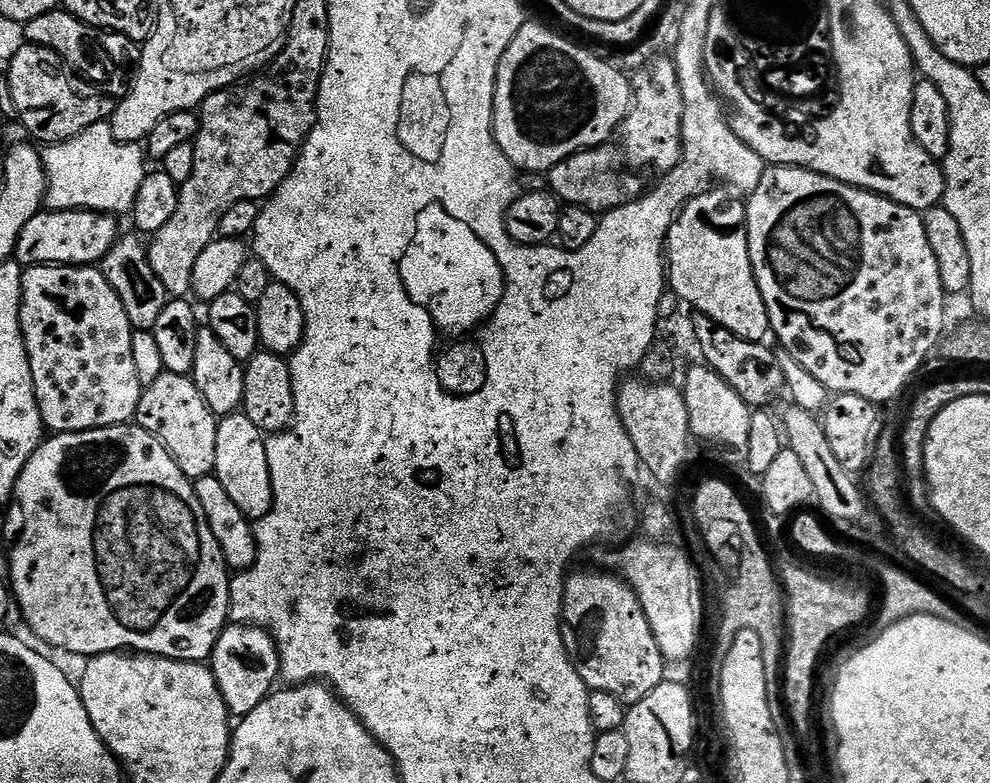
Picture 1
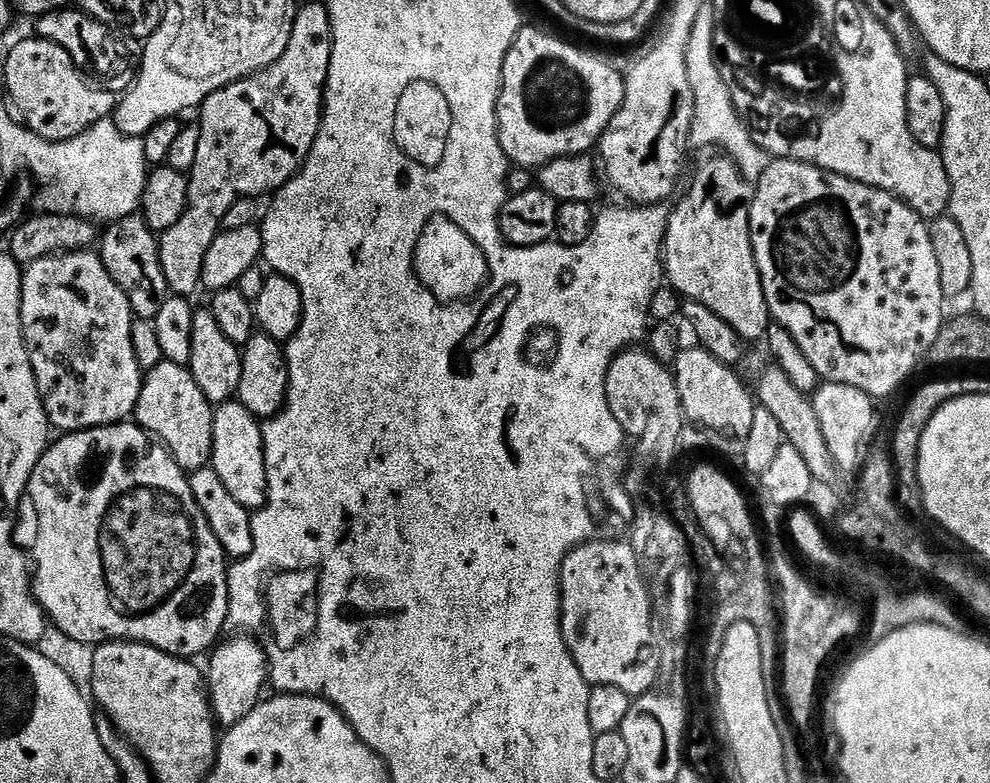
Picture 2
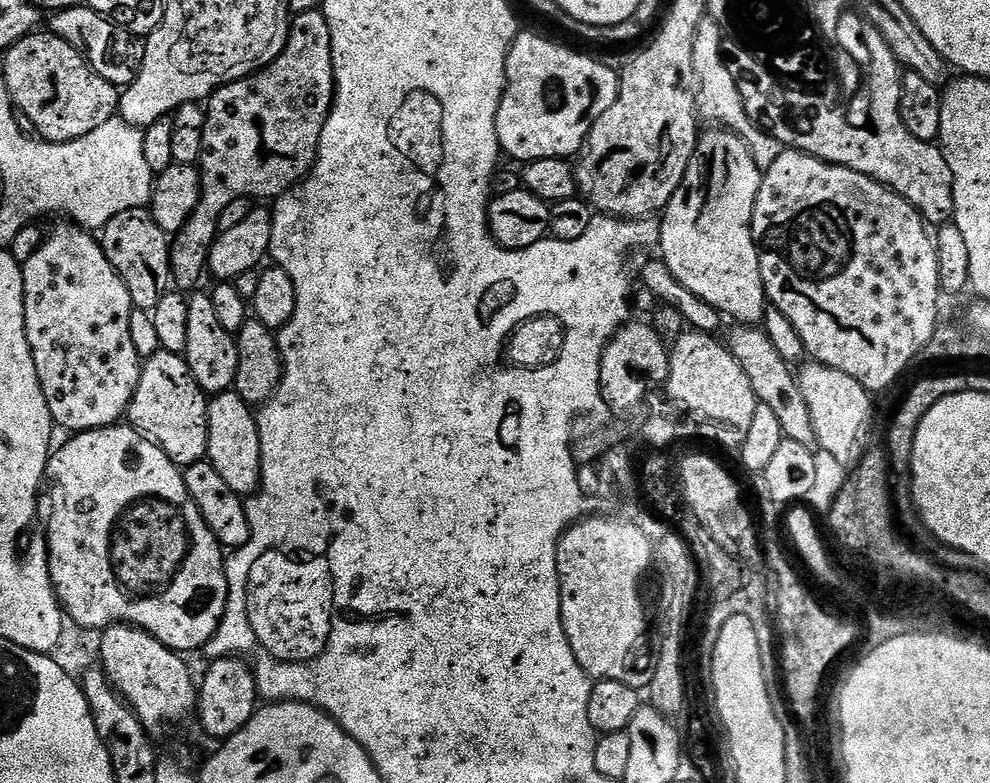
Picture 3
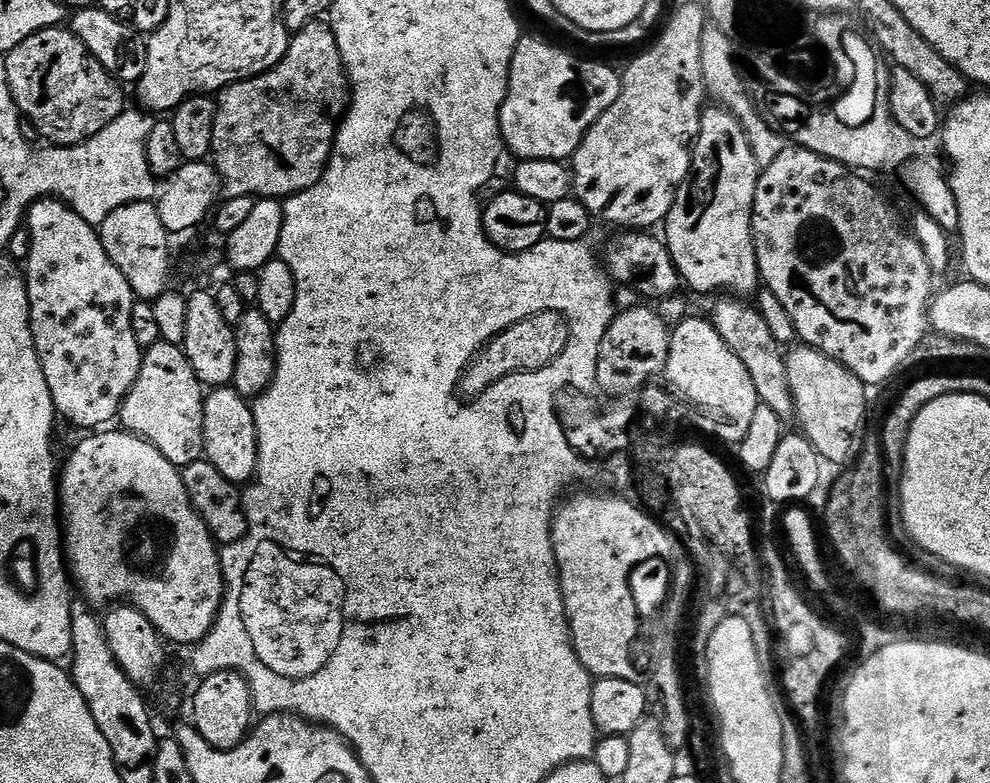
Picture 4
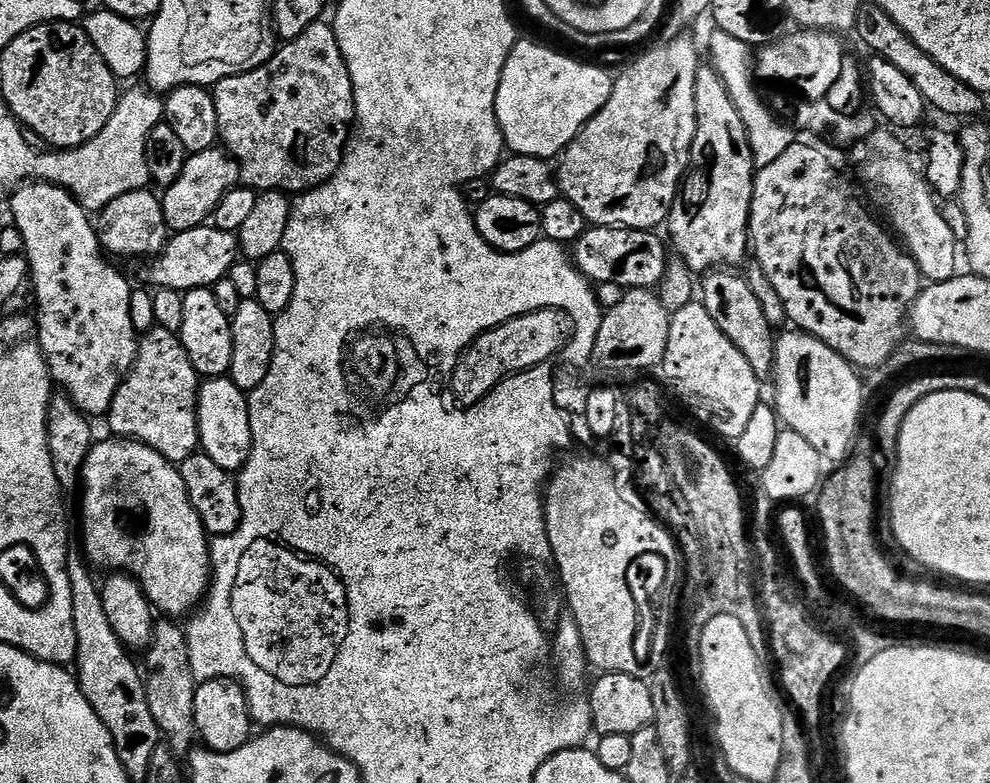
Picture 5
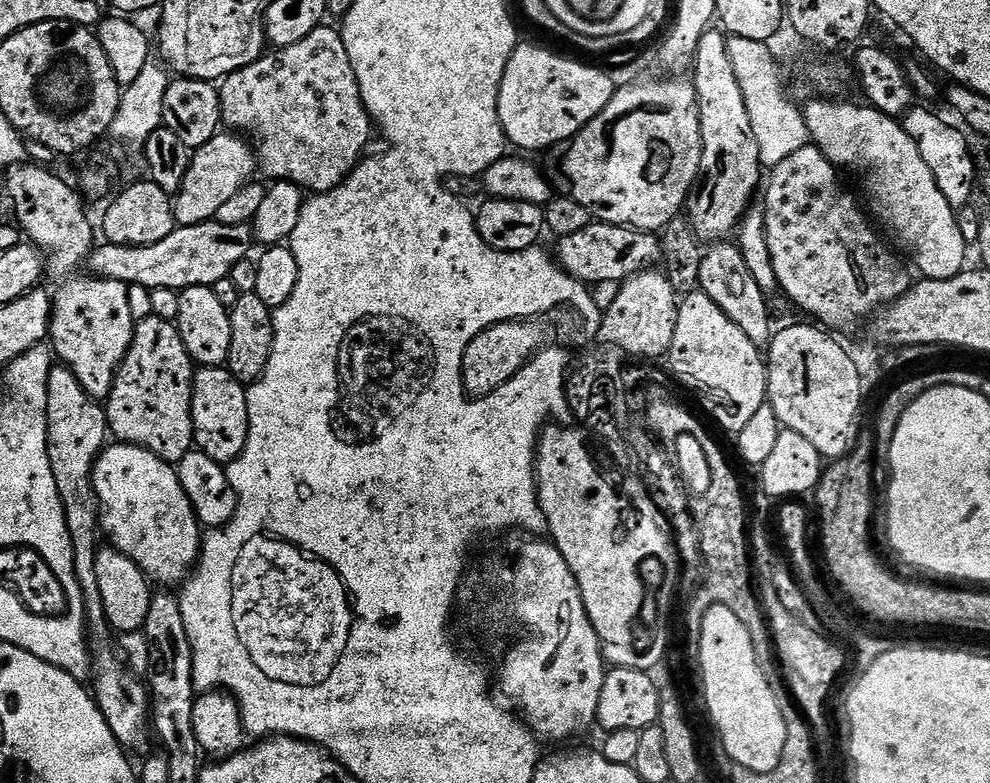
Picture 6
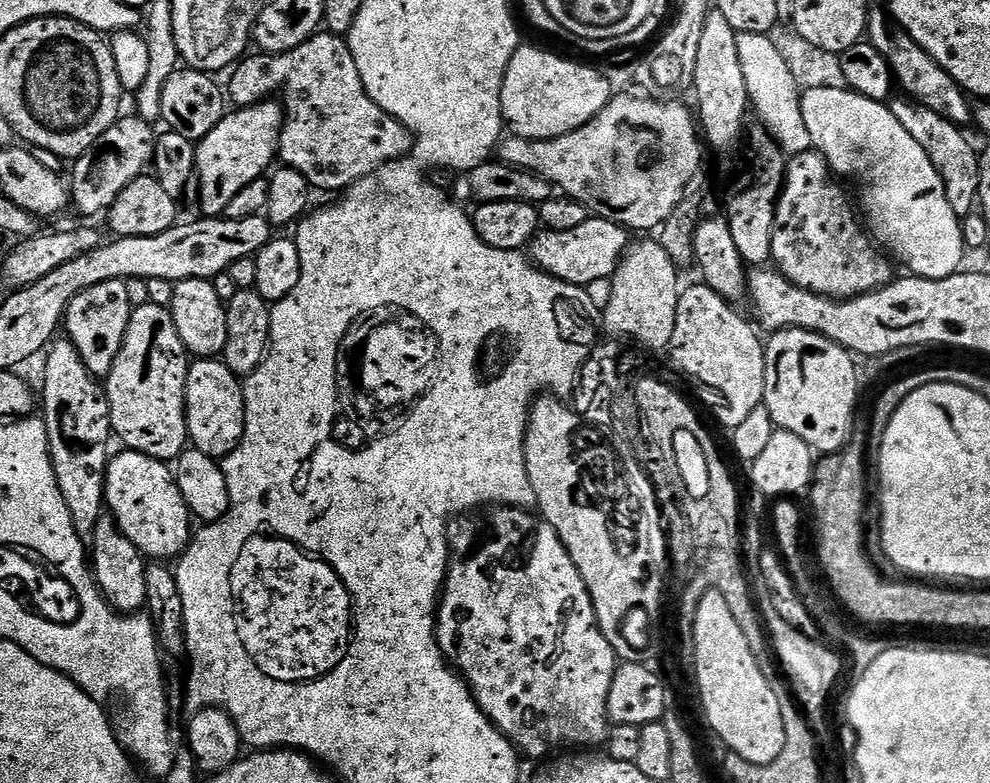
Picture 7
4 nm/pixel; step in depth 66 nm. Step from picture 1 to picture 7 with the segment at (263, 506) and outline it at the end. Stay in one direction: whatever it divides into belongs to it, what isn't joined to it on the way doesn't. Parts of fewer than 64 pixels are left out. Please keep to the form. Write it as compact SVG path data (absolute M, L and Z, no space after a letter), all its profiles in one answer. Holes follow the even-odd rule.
M196 358L189 363L186 378L186 422L191 447L202 454L223 461L242 443L244 433L244 389L241 377L235 376L220 358Z

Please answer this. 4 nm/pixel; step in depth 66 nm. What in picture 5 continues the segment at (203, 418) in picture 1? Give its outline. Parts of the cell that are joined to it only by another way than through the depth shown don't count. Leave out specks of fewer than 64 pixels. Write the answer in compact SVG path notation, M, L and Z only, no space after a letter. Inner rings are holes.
M159 326L143 333L136 346L132 370L122 382L118 394L114 394L114 402L106 417L106 423L112 427L111 435L145 444L177 466L186 462L186 458L190 458L200 448L196 398L200 394L201 383L201 377L197 376L177 333Z

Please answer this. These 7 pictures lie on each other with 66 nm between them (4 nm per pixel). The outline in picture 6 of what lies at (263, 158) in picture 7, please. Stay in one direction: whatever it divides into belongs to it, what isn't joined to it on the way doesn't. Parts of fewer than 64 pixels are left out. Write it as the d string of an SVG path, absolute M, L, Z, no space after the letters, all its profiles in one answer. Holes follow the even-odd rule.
M228 130L221 131L214 138L210 138L206 146L193 151L190 170L186 170L186 178L182 178L182 186L179 192L175 193L177 225L185 228L215 221L219 208L232 195L238 194L238 190L244 184L253 179L252 171L255 173L257 168L253 145L247 139Z

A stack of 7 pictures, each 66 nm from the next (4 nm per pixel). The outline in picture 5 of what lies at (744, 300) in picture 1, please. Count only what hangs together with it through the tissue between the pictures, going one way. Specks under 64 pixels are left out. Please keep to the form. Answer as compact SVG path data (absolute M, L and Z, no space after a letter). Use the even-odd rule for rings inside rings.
M702 66L698 70L694 98L696 99L696 137L692 143L690 160L695 167L687 173L676 201L668 211L666 229L668 228L669 234L672 235L671 247L675 255L685 260L686 266L692 273L707 274L713 268L740 266L740 263L743 265L744 255L749 255L748 219L752 216L752 187L758 169L755 160L752 159L752 138L748 134L746 122L742 114L738 114L738 106L734 106L726 86L716 75L715 68Z

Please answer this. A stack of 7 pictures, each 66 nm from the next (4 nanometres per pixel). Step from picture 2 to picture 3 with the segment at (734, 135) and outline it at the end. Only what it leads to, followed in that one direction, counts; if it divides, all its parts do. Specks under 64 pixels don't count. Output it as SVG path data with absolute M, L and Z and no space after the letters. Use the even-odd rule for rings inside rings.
M706 18L698 26L698 34L694 38L694 74L698 85L698 112L708 122L719 122L723 127L733 131L742 143L750 150L761 170L774 166L782 151L781 141L759 127L757 121L751 120L746 114L746 106L742 94L738 94L736 79L724 61L722 51L722 33L718 22Z

